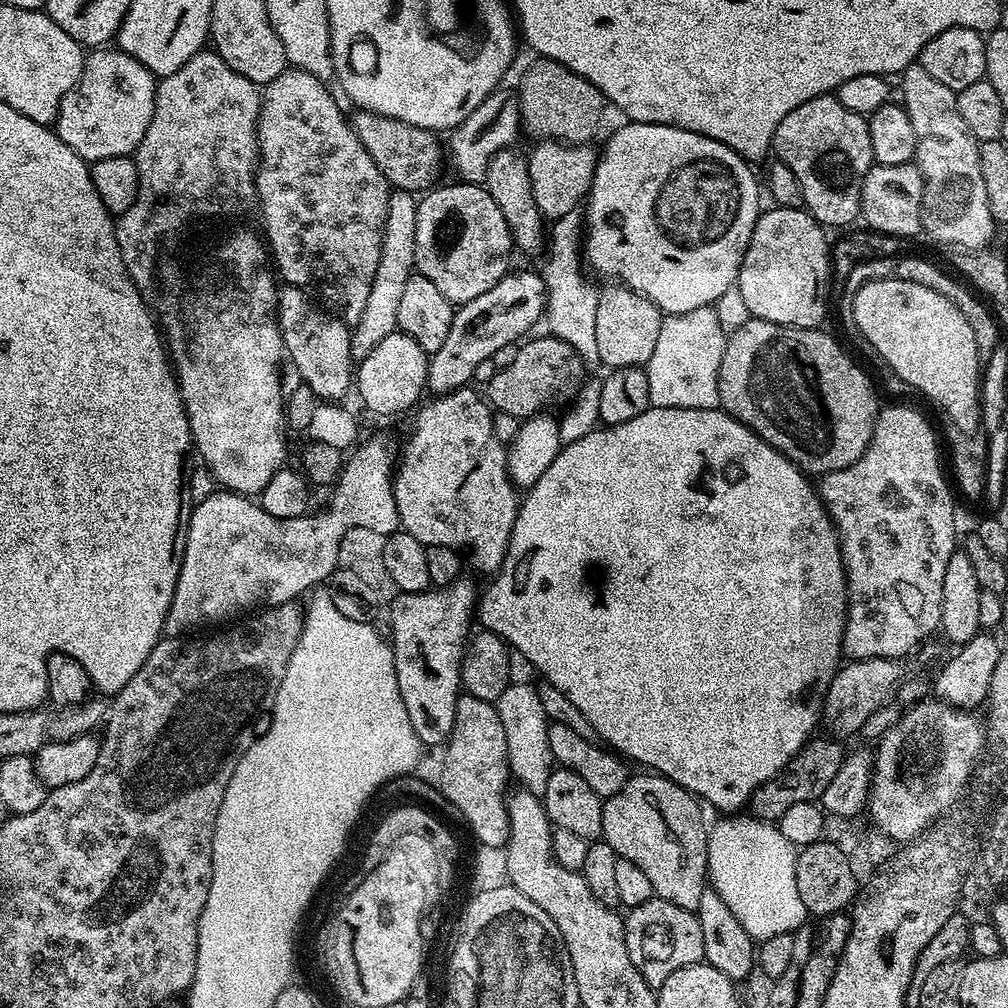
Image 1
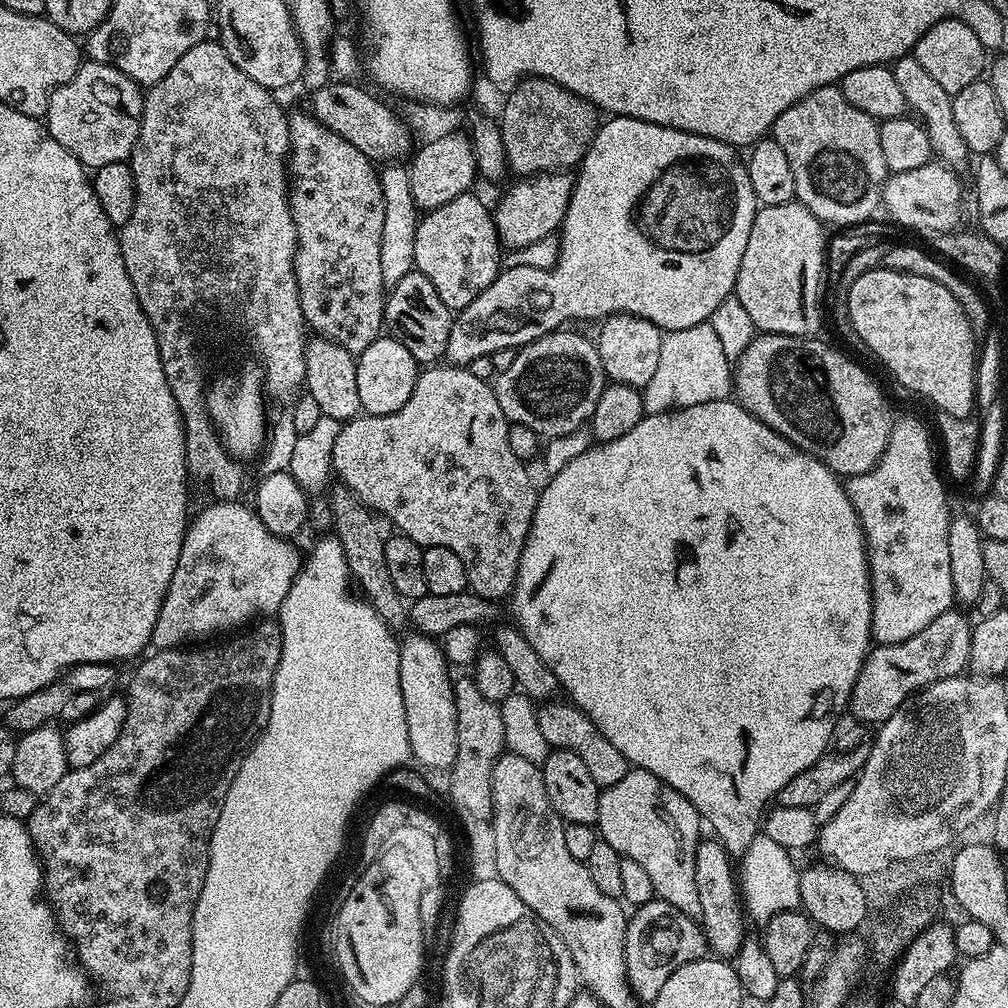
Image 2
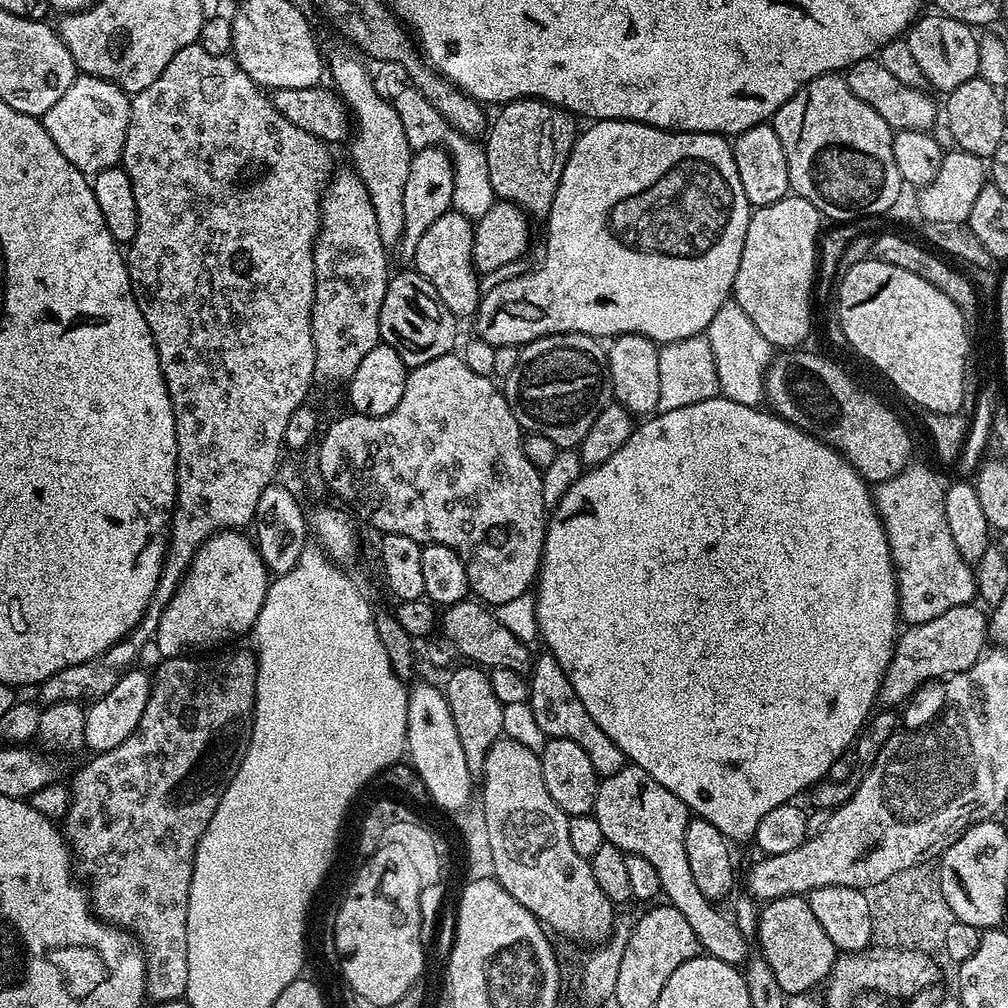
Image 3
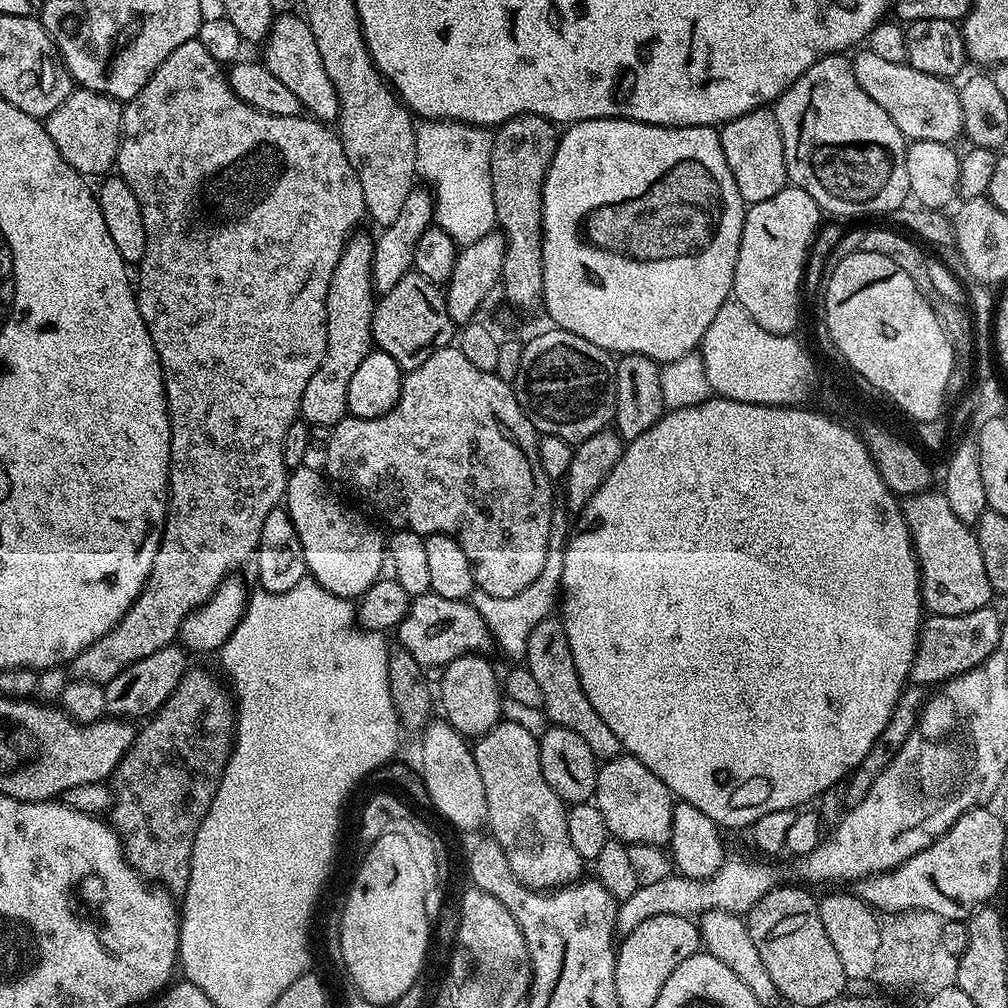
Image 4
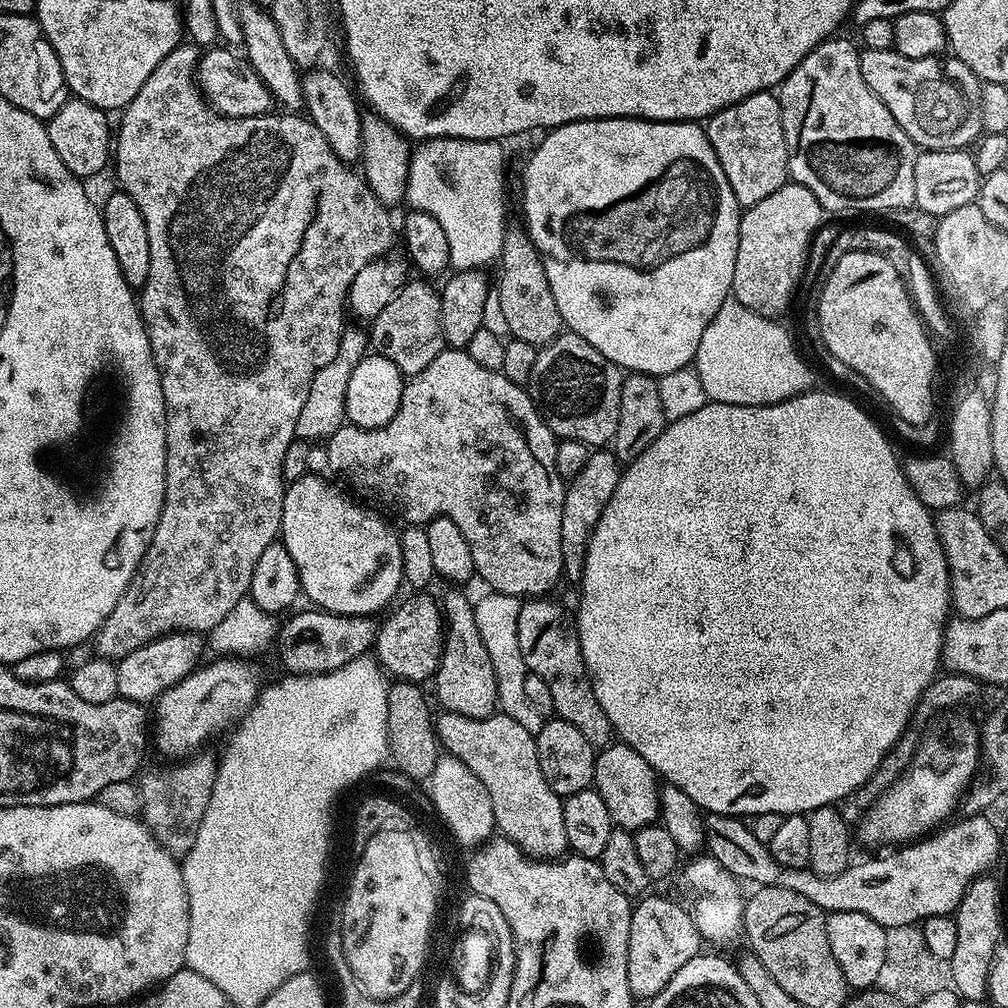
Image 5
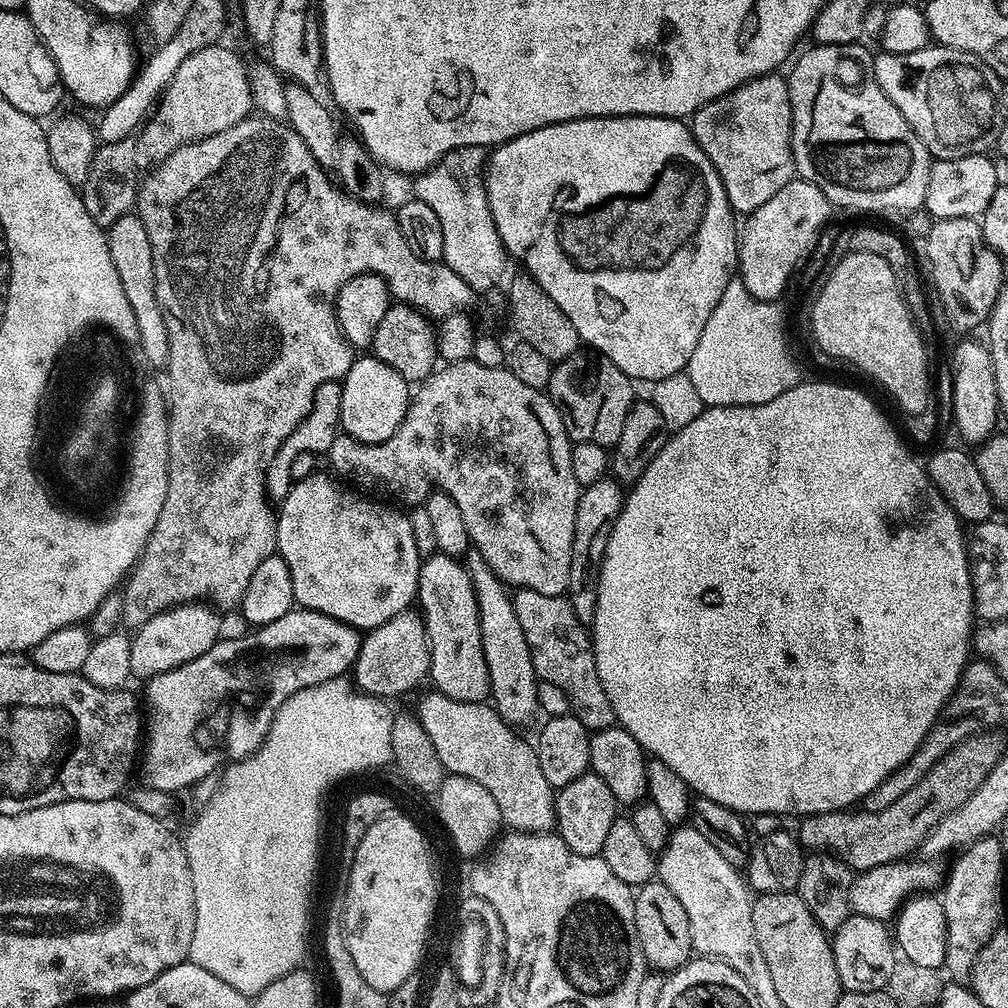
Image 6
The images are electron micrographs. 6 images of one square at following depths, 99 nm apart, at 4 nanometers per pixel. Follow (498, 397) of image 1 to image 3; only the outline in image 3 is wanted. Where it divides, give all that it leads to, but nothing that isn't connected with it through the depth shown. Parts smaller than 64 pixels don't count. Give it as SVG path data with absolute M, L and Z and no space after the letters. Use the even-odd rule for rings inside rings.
M581 332L532 340L520 348L517 366L502 380L502 391L525 433L546 434L560 450L575 449L614 396L605 345Z

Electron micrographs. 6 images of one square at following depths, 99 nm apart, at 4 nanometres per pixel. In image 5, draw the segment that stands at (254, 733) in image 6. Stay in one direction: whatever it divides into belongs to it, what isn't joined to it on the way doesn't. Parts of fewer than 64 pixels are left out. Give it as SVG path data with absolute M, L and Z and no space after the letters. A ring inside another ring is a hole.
M319 609L289 615L281 625L276 639L276 651L291 671L316 675L340 669L354 658L369 653L375 645L379 621L373 616L338 615ZM231 656L219 657L216 661L197 667L182 682L164 691L155 701L154 744L170 760L180 760L192 751L203 747L204 742L226 731L231 731L244 719L259 696L262 680L253 670L253 661Z

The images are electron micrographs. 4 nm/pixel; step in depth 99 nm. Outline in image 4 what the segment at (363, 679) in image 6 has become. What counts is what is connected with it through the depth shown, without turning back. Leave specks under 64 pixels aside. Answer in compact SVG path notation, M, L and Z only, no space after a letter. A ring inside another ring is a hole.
M428 593L415 597L411 603L409 612L396 629L399 645L404 647L416 662L427 669L432 667L443 668L445 665L453 661L454 658L467 655L485 655L493 649L494 643L492 634L489 632L484 618L480 616L478 610L474 609L469 601L442 598L441 595Z

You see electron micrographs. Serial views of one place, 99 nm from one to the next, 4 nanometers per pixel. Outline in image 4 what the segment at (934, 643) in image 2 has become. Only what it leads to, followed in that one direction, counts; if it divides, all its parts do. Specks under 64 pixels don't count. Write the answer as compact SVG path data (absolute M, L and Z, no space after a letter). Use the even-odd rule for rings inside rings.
M992 606L979 608L961 616L929 615L920 630L920 643L916 663L912 665L911 683L939 686L990 658L992 651L1000 645L1002 623L1002 617L994 609Z

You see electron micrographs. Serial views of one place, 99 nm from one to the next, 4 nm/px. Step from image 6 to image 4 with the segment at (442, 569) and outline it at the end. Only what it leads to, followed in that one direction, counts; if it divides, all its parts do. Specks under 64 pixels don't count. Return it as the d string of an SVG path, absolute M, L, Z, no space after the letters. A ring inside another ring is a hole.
M467 655L454 658L442 668L444 677L438 684L438 708L443 719L465 738L479 738L502 719L502 680L496 677L487 655Z

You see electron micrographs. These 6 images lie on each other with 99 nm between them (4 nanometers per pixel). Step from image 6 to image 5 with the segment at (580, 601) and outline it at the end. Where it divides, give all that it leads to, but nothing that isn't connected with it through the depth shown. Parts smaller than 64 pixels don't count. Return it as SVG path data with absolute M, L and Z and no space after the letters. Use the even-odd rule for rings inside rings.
M592 450L586 458L586 466L582 466L582 474L567 481L564 490L564 509L562 510L562 562L564 576L579 582L584 573L584 559L593 530L598 526L598 518L606 510L610 498L614 498L614 490L620 481L622 462L612 450Z

